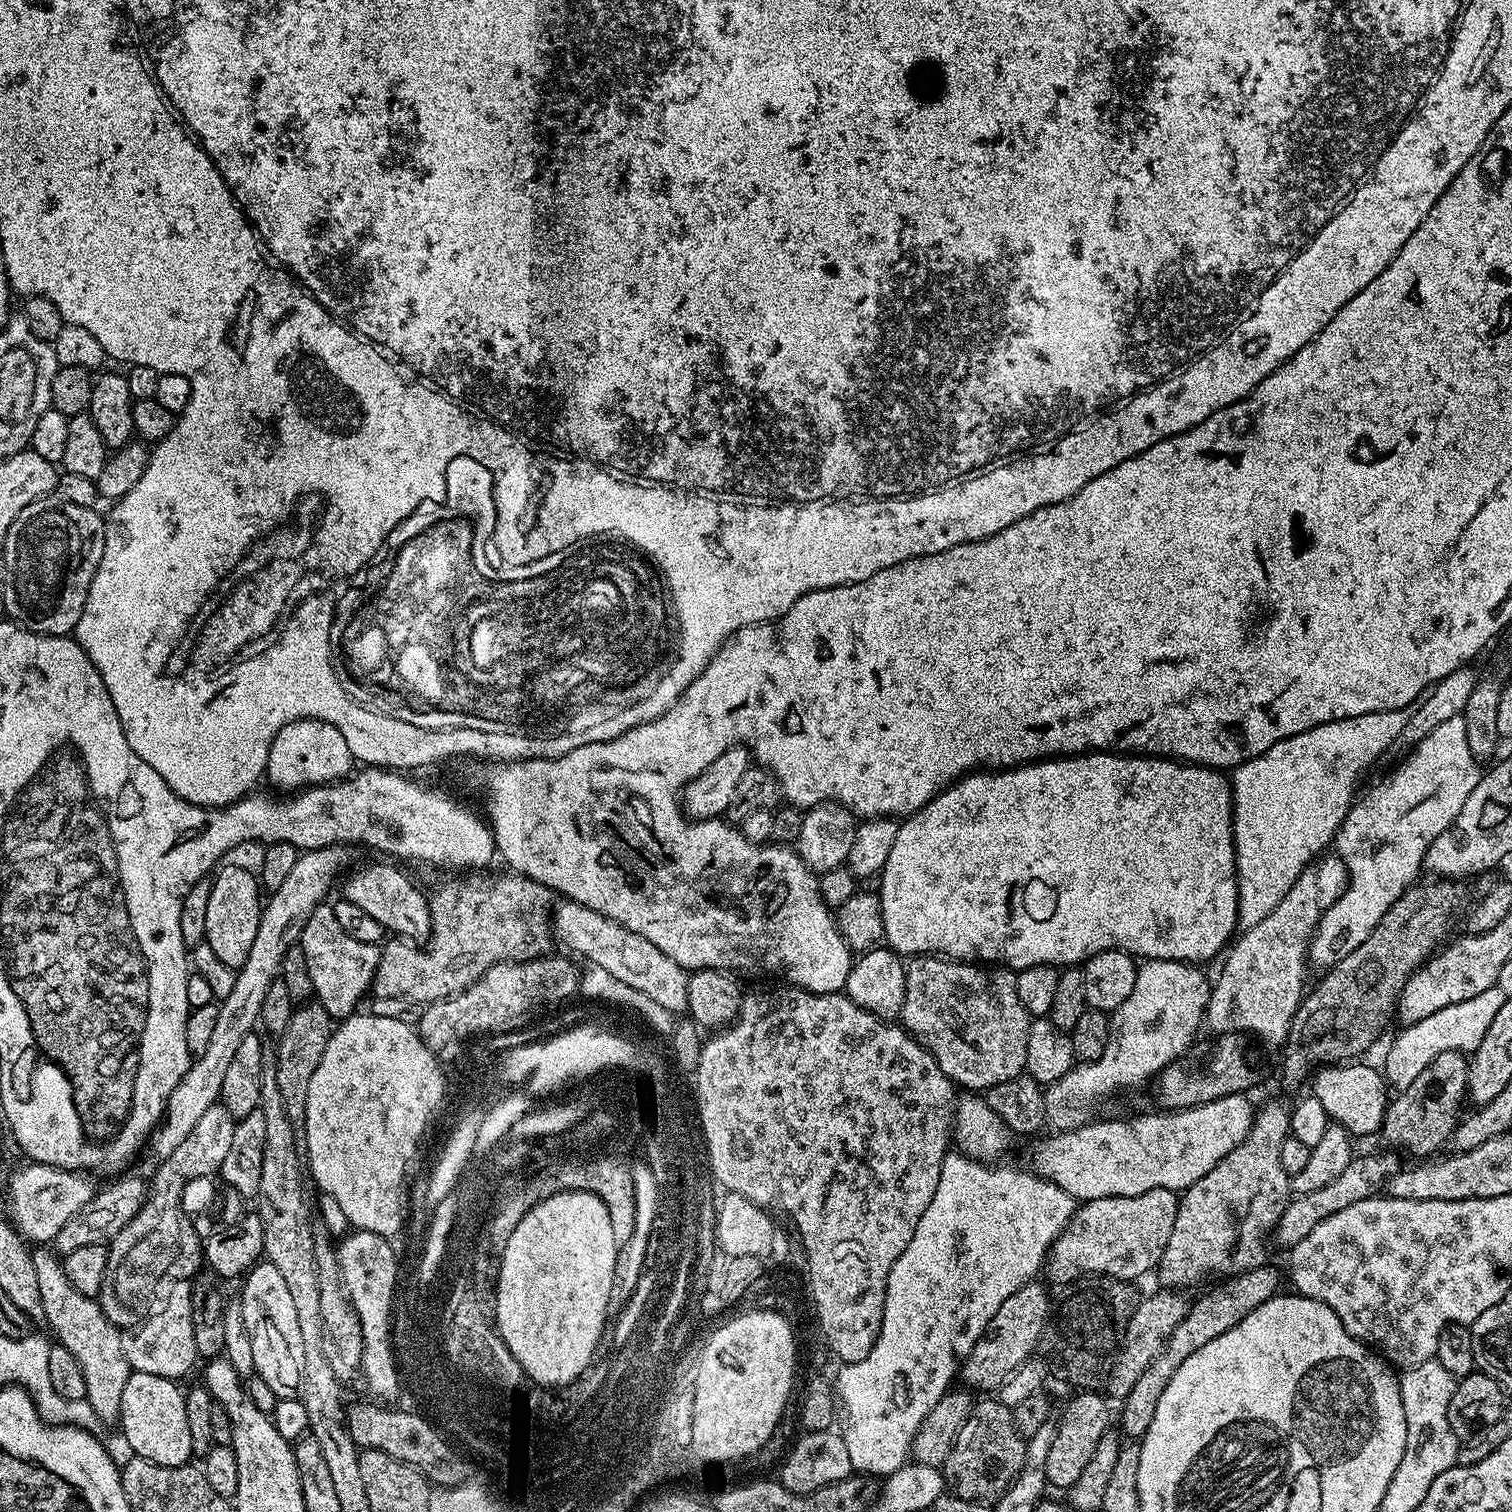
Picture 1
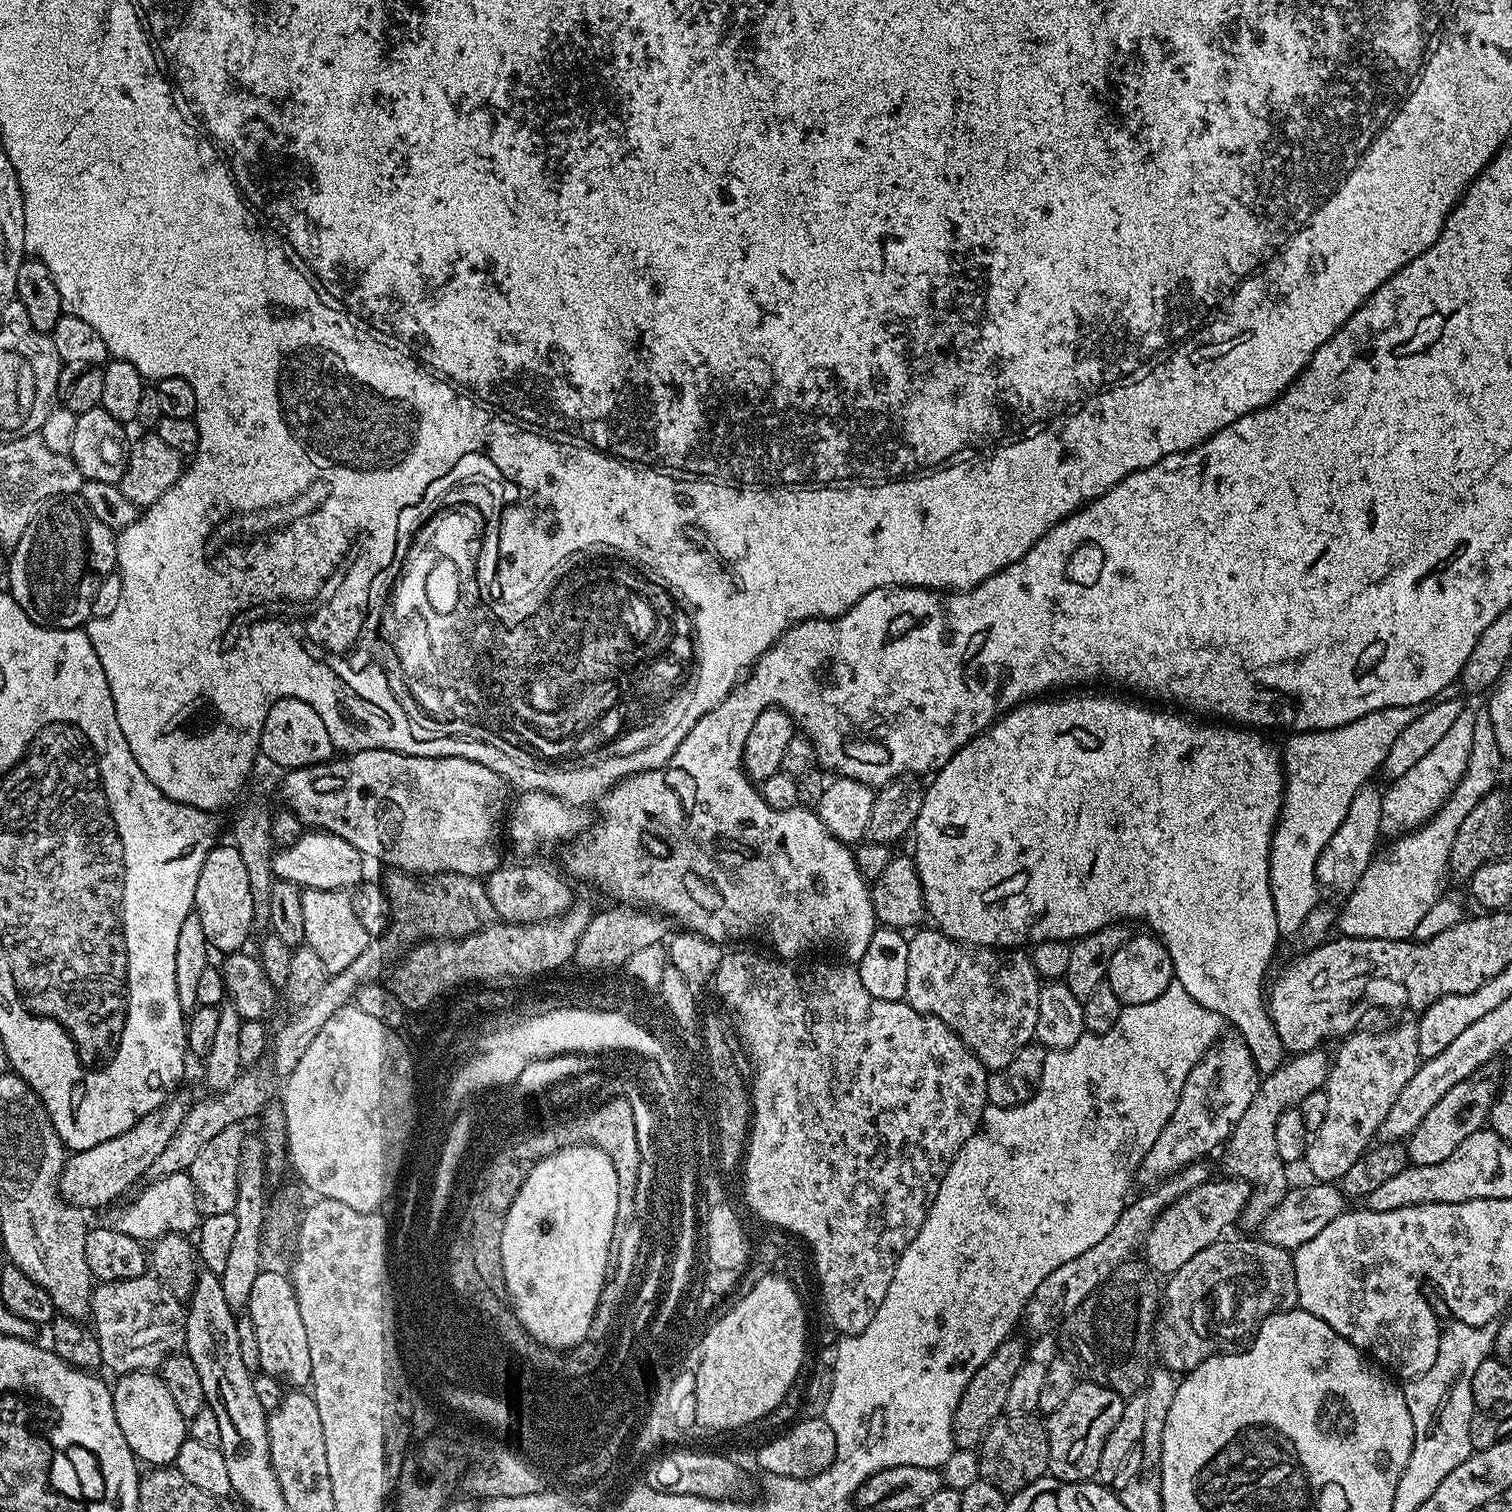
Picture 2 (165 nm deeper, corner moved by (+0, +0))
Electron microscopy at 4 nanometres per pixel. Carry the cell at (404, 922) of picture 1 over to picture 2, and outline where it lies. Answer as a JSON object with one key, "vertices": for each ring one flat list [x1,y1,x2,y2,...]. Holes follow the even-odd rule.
{"vertices":[[305,830,300,833,296,842,285,848,273,851,272,874,277,880,294,882,301,890,334,890,343,892,351,890,365,879,364,864,366,857,359,852,346,838,319,830]]}

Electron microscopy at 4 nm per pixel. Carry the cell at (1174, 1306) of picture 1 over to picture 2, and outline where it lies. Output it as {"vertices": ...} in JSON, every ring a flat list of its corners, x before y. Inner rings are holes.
{"vertices":[[1263,1238,1228,1239,1218,1239,1210,1246,1206,1246,1206,1250,1198,1250,1198,1254,1194,1254,1194,1258,1186,1262,1186,1266,1182,1266,1167,1277,1168,1285,1163,1285,1162,1307,1158,1312,1154,1344,1158,1352,1160,1348,1159,1363,1177,1374,1193,1372,1211,1356,1241,1351,1246,1341,1255,1340,1264,1319,1273,1312,1291,1312,1297,1307,1298,1286,1294,1278,1292,1252,1289,1249,1274,1246]]}

